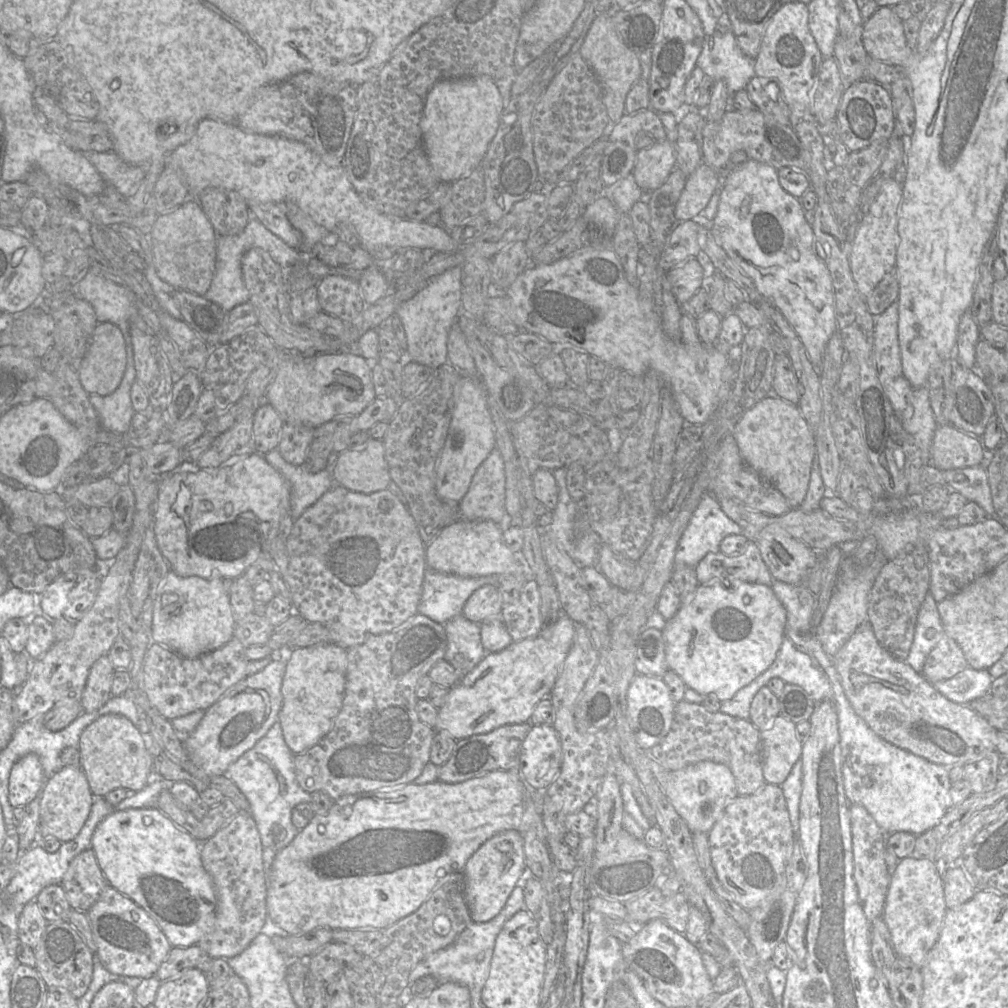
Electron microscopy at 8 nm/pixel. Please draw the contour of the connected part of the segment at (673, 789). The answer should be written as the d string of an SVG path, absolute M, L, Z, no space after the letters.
M647 754L647 766L664 789L677 813L692 832L708 833L722 815L726 805L738 796L731 770L724 764L701 761L683 769L669 771Z

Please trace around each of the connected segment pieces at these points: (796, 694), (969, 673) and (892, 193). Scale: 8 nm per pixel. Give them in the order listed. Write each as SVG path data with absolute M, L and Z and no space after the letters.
M785 684L778 701L779 715L795 724L809 721L816 705L814 699L796 684Z
M968 666L954 677L932 684L950 700L968 705L972 700L989 693L993 680L988 669L977 670Z
M894 178L887 180L857 227L849 253L849 265L857 289L864 298L873 291L887 272L896 267L896 252L900 243L897 231L898 209L901 201L902 186Z

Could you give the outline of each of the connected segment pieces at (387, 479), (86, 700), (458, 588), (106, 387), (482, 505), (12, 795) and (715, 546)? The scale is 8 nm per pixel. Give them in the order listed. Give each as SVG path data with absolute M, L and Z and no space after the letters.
M370 438L360 449L347 449L331 469L335 483L360 493L388 488L392 481L383 440Z
M107 654L93 664L81 697L84 712L91 713L98 710L112 697L114 672L115 669Z
M428 567L425 571L418 614L445 624L462 614L464 604L471 594L484 585L498 588L499 575L459 576L442 573Z
M98 323L78 371L81 385L88 394L110 395L120 385L126 364L126 343L122 331L113 323Z
M495 447L475 471L466 495L459 502L459 509L462 516L461 520L491 520L497 523L502 531L508 529L510 526L513 526L511 524L511 518L505 508L505 481L504 461L501 452Z
M29 753L12 767L9 777L9 802L11 806L26 806L42 793L46 782L39 757Z
M706 493L679 540L675 553L675 565L695 568L708 553L720 552L720 543L726 536L742 534L741 527L723 512L717 499L710 493Z

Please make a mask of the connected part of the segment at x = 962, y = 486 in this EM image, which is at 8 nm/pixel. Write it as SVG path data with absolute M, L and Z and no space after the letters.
M979 465L942 472L951 491L959 492L968 502L977 503L989 517L995 516L986 469Z

